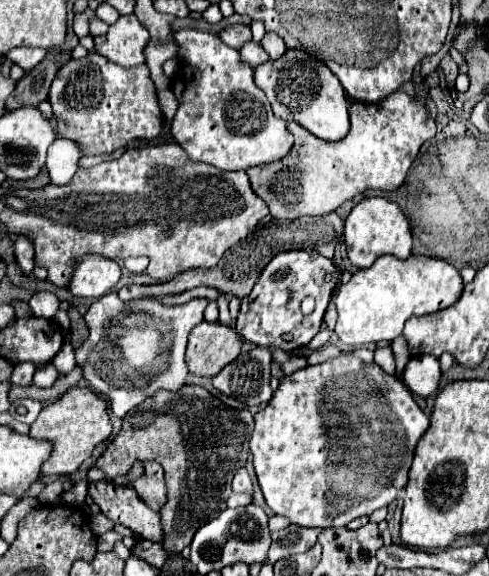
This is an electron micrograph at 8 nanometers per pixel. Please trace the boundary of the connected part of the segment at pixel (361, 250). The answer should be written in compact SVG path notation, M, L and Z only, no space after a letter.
M369 197L357 203L349 217L345 219L345 245L347 245L347 257L357 269L367 269L373 265L373 261L381 255L395 255L399 259L407 259L411 255L411 229L401 213L401 209L383 199L383 197Z

